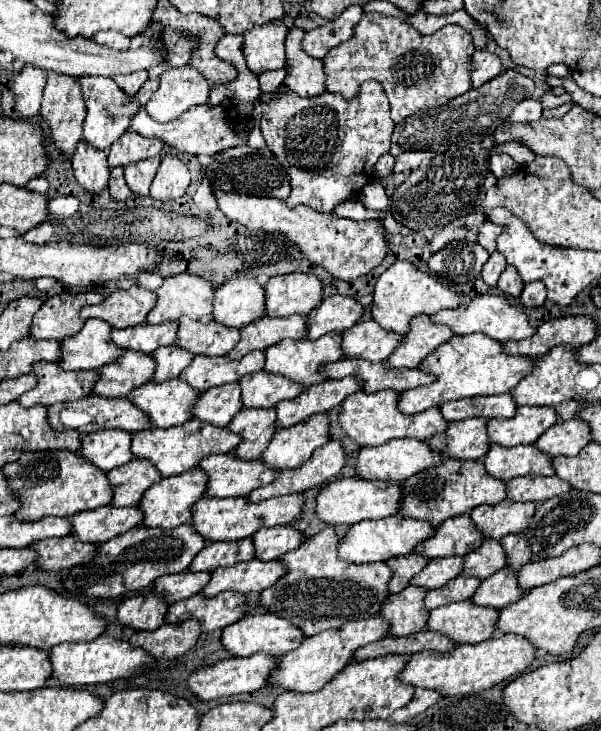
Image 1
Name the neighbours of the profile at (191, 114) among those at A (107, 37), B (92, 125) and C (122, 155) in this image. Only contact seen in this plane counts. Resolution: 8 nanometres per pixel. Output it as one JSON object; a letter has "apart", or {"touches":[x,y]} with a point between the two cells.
{"A":"apart","B":{"touches":[131,115]},"C":{"touches":[146,137]}}

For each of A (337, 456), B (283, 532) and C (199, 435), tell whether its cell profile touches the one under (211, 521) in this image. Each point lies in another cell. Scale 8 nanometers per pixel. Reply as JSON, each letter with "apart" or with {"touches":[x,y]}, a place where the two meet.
{"A":{"touches":[271,498]},"B":{"touches":[269,526]},"C":"apart"}

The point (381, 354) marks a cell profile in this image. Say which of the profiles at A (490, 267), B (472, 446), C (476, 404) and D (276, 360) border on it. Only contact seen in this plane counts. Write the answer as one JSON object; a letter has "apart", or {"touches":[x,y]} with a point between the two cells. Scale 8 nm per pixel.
{"A":"apart","B":"apart","C":"apart","D":{"touches":[340,345]}}

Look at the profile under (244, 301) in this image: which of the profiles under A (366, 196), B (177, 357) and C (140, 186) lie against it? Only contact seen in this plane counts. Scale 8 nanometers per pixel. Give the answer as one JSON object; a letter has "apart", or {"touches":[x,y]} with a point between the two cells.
{"A":"apart","B":"apart","C":"apart"}

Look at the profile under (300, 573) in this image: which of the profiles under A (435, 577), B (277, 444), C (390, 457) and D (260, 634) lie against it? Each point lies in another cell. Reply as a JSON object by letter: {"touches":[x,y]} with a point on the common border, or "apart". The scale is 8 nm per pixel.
{"A":"apart","B":"apart","C":"apart","D":{"touches":[286,620]}}

